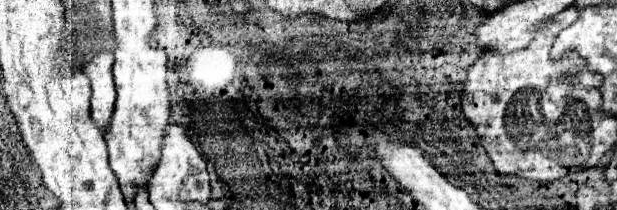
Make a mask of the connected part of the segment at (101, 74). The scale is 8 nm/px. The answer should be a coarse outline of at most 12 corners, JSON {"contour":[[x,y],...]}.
{"contour":[[99,51],[87,65],[91,117],[107,131],[115,109],[113,53]]}

